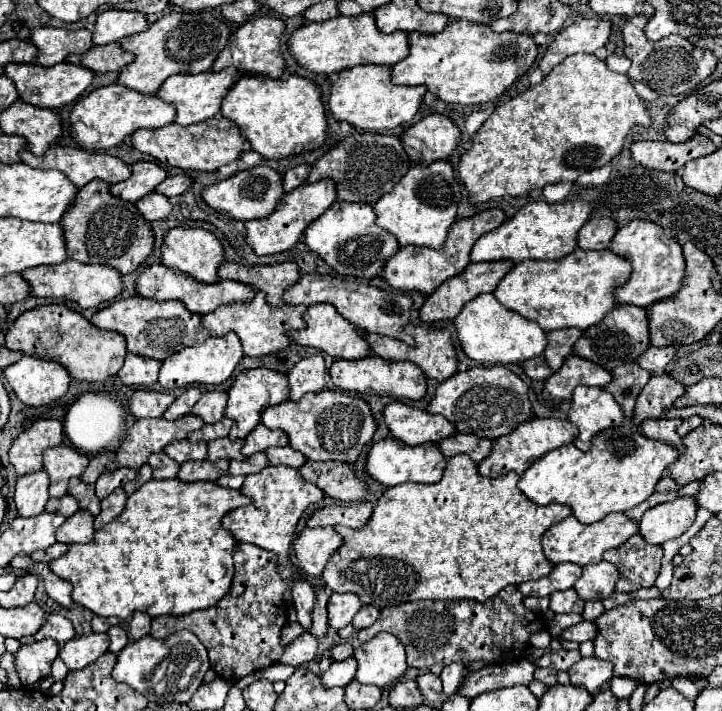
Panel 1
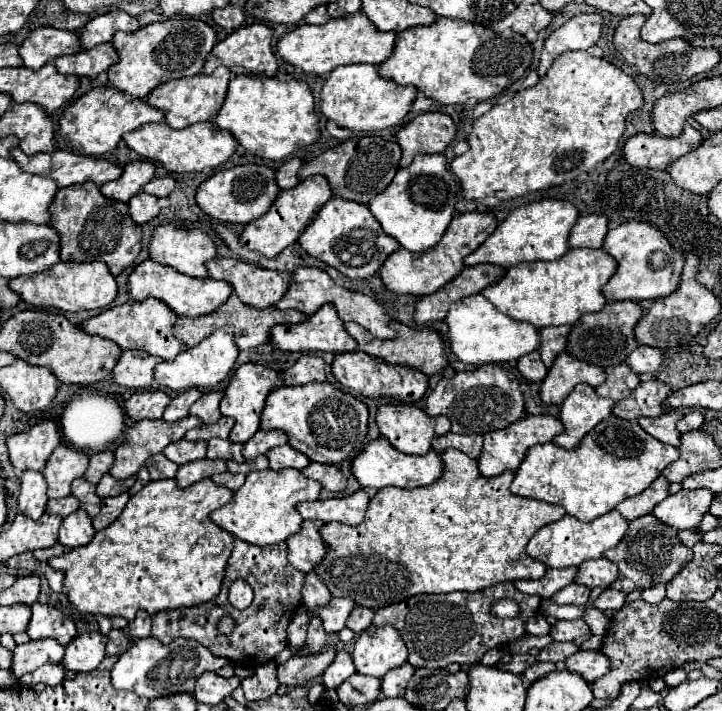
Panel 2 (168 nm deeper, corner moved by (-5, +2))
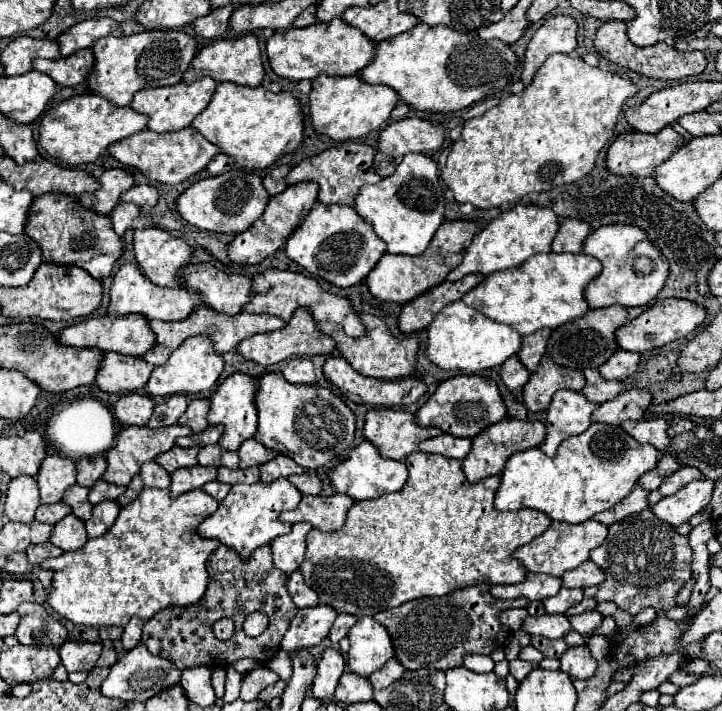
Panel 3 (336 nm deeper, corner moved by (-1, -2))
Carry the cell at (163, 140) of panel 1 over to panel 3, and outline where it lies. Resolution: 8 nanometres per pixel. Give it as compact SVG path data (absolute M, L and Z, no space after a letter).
M186 127L174 133L154 133L150 129L142 129L140 133L116 141L110 147L110 153L120 163L140 169L152 181L176 185L190 179L196 173L202 173L206 165L220 153L220 149L206 137L202 137L194 127Z

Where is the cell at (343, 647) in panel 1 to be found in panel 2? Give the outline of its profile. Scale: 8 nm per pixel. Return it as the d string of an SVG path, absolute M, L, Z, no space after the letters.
M326 649L318 655L304 655L304 657L290 657L286 663L278 665L278 683L286 687L298 687L304 685L306 681L318 677L324 673L326 665L334 659L336 651Z

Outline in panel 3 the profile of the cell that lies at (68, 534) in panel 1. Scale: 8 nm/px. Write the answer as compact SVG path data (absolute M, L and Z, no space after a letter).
M66 515L62 521L54 525L54 531L50 535L50 543L60 547L62 551L76 551L84 547L88 541L84 521L80 521L74 515Z

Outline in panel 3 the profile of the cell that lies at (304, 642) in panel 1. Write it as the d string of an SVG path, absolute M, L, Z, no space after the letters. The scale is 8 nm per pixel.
M330 605L298 609L296 617L288 627L288 633L282 639L282 649L296 651L296 649L308 649L318 645L324 637L328 637L328 631L336 621L336 617L338 611Z

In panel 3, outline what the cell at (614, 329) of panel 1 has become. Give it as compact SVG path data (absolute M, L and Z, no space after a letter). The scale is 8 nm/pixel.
M622 305L590 309L586 315L552 331L546 347L546 355L550 355L550 359L562 367L570 367L578 371L584 371L586 367L596 369L604 365L620 349L616 343L616 331L626 323L628 323L628 311Z

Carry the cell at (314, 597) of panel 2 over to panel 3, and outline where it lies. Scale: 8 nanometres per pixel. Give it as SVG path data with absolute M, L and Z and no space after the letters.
M300 571L290 575L286 587L288 587L288 593L290 593L292 601L296 603L296 607L314 607L314 605L318 605L318 595L304 583L304 577L300 575Z

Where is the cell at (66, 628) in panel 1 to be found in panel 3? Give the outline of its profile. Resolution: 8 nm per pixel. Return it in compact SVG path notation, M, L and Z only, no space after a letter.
M22 603L18 607L20 613L20 625L16 629L16 639L22 645L52 645L52 647L60 647L66 641L66 627L62 623L58 623L40 603Z

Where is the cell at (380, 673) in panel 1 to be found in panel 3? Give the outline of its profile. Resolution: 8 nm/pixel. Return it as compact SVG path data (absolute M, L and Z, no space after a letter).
M360 617L350 629L348 639L348 667L356 675L370 677L374 671L382 669L390 659L394 659L392 639L386 627L376 623L372 617Z

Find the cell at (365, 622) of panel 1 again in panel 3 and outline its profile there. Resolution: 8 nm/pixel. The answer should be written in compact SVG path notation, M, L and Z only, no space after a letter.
M340 613L338 615L338 619L334 621L334 625L332 625L332 629L330 629L330 641L332 643L338 643L342 637L346 637L348 635L348 631L354 627L354 623L358 621L358 617L356 615L348 615L348 613Z

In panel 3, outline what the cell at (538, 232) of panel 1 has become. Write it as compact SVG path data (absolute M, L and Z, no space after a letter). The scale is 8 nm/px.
M516 205L510 211L504 211L498 219L494 219L486 229L482 229L468 251L464 253L462 263L452 269L448 275L448 281L458 281L460 277L468 273L484 273L490 275L494 271L504 271L522 265L526 259L538 253L550 253L552 251L552 239L558 233L558 215L548 207L536 207L536 205Z

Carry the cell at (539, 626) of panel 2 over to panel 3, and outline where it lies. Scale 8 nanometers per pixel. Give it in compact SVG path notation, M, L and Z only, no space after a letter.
M506 609L506 611L500 613L502 625L510 627L512 631L522 629L522 623L524 623L526 617L528 617L528 611L526 611L526 609Z

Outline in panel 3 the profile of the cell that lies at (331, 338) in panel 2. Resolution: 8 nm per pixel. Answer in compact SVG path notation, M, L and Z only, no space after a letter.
M300 307L294 311L294 317L288 321L288 325L280 331L270 331L270 333L262 333L262 335L252 335L248 339L244 339L238 345L238 353L244 355L250 361L256 361L260 365L274 365L278 361L290 359L290 357L310 357L310 355L330 355L336 351L336 341L332 341L328 335L324 335L310 309Z

